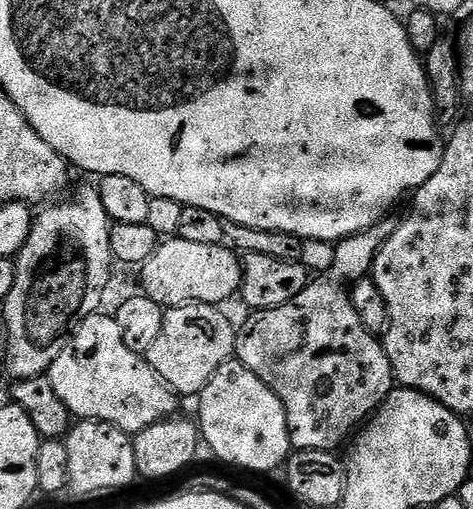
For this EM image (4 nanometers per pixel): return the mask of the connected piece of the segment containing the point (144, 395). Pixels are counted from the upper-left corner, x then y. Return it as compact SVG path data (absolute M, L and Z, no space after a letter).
M92 313L77 324L66 340L59 359L51 363L47 380L55 395L63 399L74 418L102 421L136 435L160 421L170 420L177 409L178 394L151 367L142 354L123 343L116 316Z

